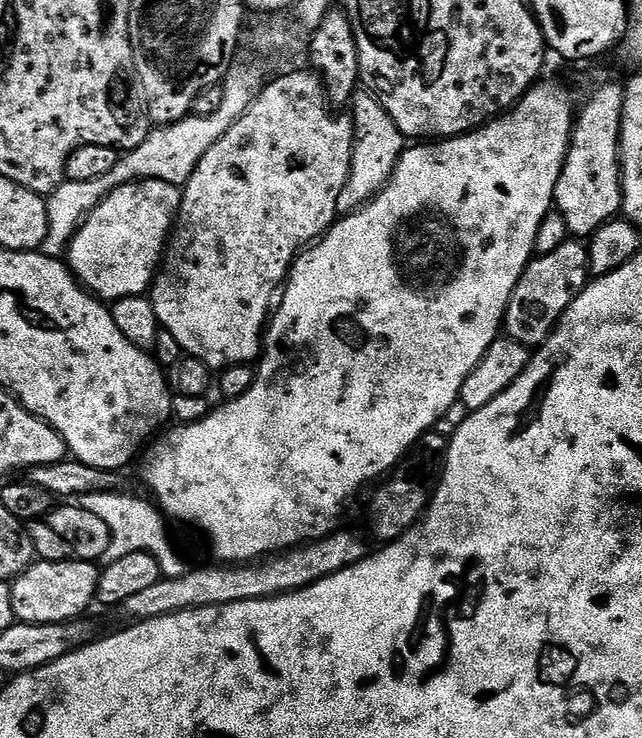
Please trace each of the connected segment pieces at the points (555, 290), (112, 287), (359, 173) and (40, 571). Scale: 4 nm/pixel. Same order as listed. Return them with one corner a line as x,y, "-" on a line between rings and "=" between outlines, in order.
569,238
558,250
550,250
550,254
536,256
528,261
522,278
518,278
518,286
510,294
510,302
506,306
506,314
502,325
503,335
514,338
514,342
522,342
530,350
535,350
550,338
562,314
578,298
578,294
590,283
588,270
588,249
579,239
=
135,180
133,184
123,184
115,188
81,224
74,234
66,253
66,263
72,275
101,302
115,302
122,298
145,295
162,263
170,233
180,211
182,192
168,180
=
367,90
357,91
350,101
352,125
356,131
356,141
352,147
352,165
346,186
338,194
337,213
347,214
356,211
362,204
367,204
377,192
384,189
384,184
392,176
396,164
406,147
406,137
390,118
390,114
380,105
379,99
=
69,558
57,564
34,562
29,568
11,581
12,614
21,624
61,624
85,615
88,607
93,607
96,598
96,586
100,577
100,568
87,560

